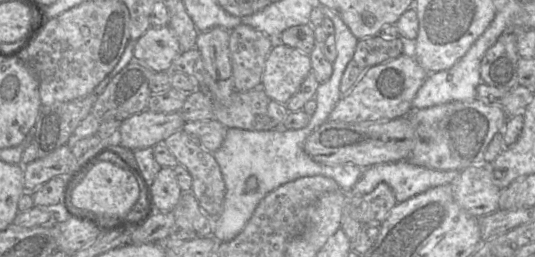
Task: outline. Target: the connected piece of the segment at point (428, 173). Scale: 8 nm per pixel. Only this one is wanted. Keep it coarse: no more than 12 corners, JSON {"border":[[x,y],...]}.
{"border":[[408,160],[364,169],[346,194],[362,196],[385,182],[400,203],[451,184],[460,170]]}

